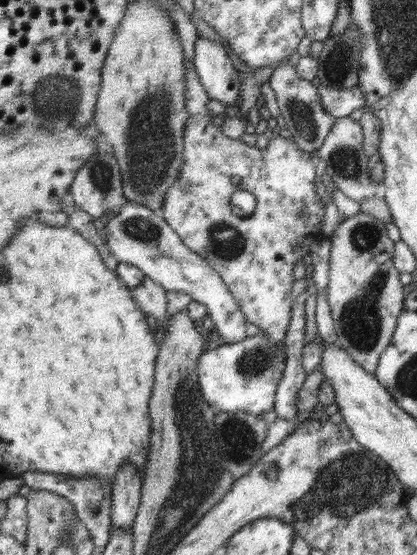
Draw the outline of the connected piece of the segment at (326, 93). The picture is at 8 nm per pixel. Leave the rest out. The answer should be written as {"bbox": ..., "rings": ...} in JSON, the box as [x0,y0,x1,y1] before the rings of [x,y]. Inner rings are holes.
{"bbox":[317,85,364,118],"rings":[[[319,85],[317,87],[320,106],[332,118],[344,118],[354,110],[364,108],[364,94],[358,85],[348,89],[332,89]]]}

